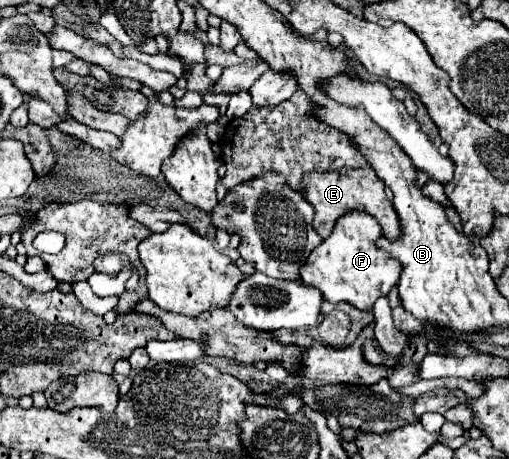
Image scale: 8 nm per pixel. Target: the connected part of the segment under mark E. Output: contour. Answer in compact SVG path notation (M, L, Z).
M359 167L359 169L335 169L335 171L325 171L325 173L311 173L301 179L301 191L303 197L315 207L315 219L313 219L313 229L325 239L331 235L331 229L335 221L345 215L351 209L365 211L373 215L387 239L397 239L399 237L399 217L391 205L391 201L385 197L383 191L383 181L375 177L375 171L371 167Z

